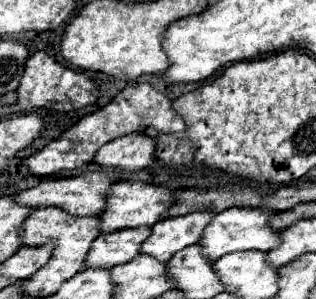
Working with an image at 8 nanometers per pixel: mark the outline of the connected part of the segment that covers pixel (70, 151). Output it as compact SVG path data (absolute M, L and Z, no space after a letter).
M143 82L143 84L127 86L105 108L101 108L95 114L83 116L73 128L69 128L65 134L61 134L59 140L47 144L37 154L31 154L25 160L25 164L27 164L29 172L35 176L53 176L53 174L59 174L61 170L73 170L73 168L79 168L79 166L91 162L95 158L95 152L105 142L131 134L131 132L137 132L137 130L145 130L149 126L153 126L157 132L171 132L173 122L177 118L179 118L179 114L173 110L171 100L165 94L157 92L151 84Z

